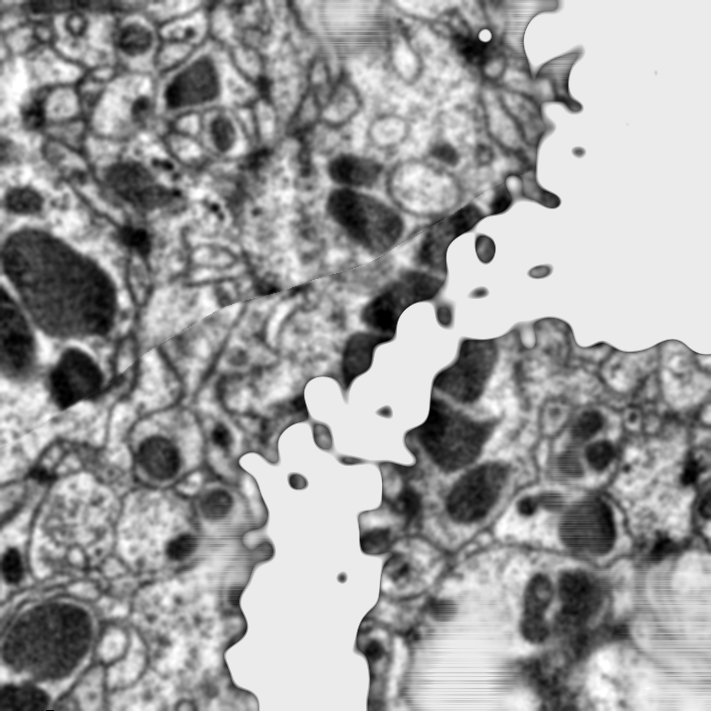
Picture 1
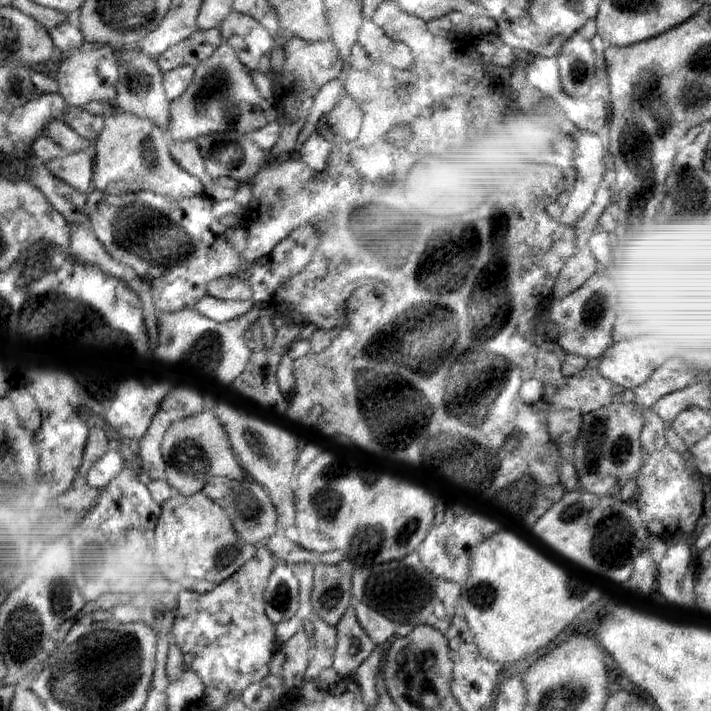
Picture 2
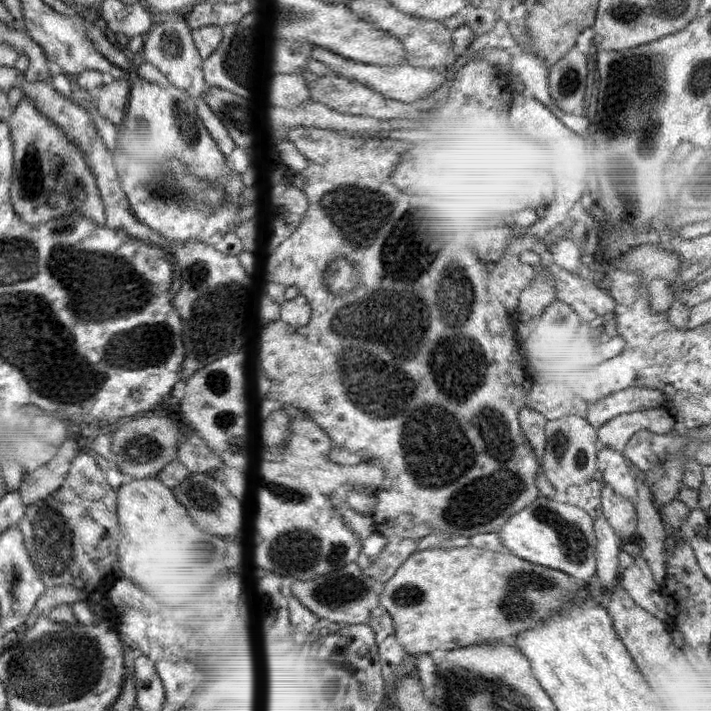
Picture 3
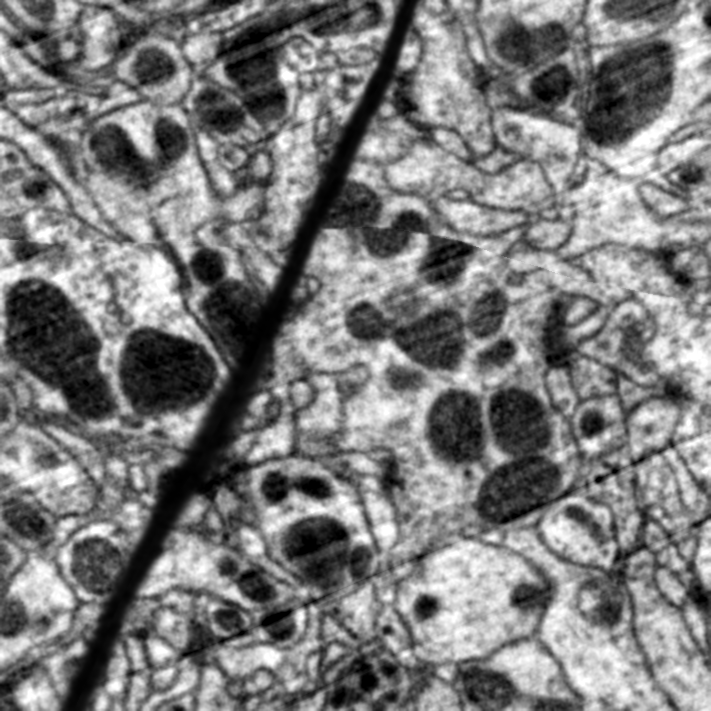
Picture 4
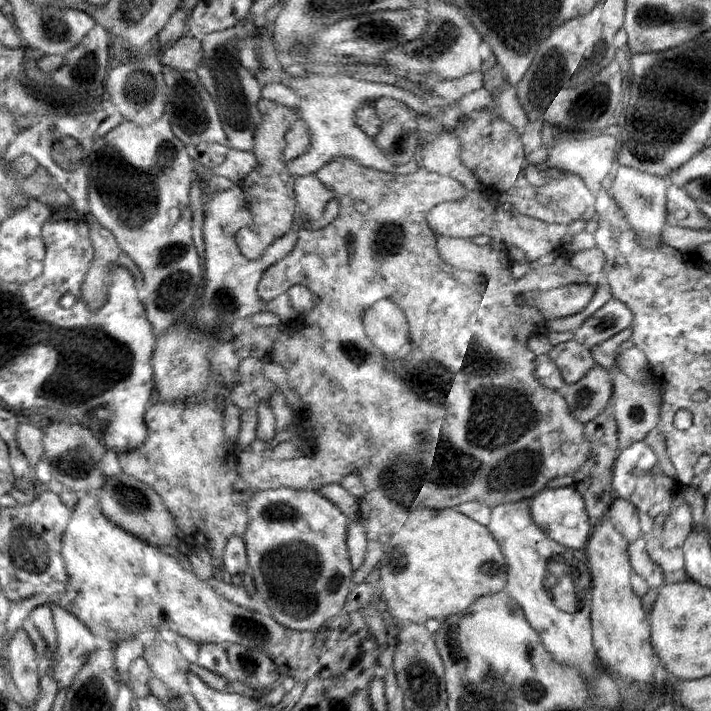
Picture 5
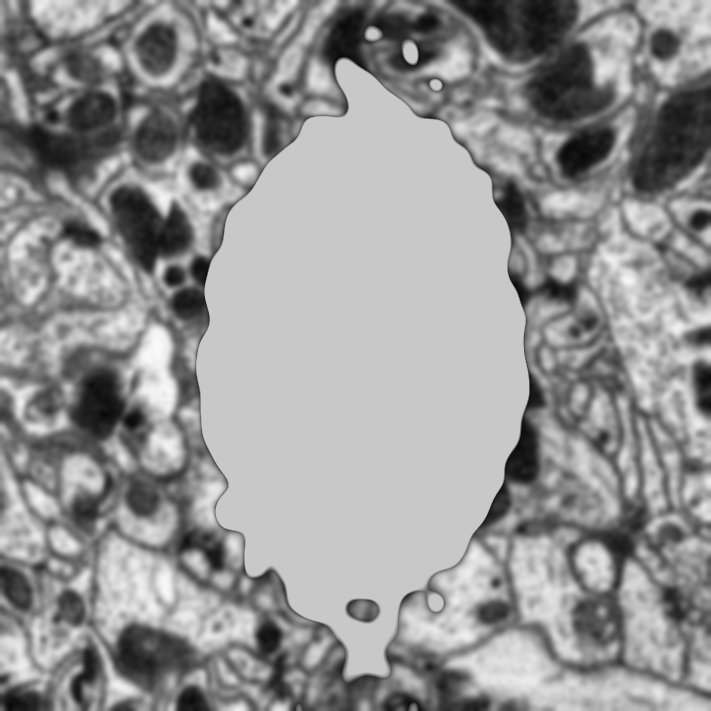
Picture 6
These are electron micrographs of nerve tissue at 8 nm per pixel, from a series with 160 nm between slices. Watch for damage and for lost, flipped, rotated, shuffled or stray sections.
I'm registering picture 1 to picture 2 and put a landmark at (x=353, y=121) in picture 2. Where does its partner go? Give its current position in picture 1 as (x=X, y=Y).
(x=347, y=111)

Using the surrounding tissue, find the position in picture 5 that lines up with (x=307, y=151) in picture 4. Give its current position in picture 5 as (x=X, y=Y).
(x=278, y=154)

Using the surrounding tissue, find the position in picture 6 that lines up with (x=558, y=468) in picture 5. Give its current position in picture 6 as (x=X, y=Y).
(x=577, y=510)

